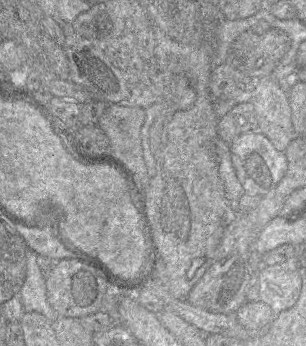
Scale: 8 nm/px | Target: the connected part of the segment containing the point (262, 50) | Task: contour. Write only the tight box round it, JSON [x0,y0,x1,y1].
[226,28,290,79]

